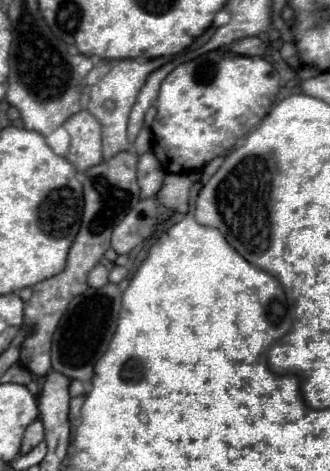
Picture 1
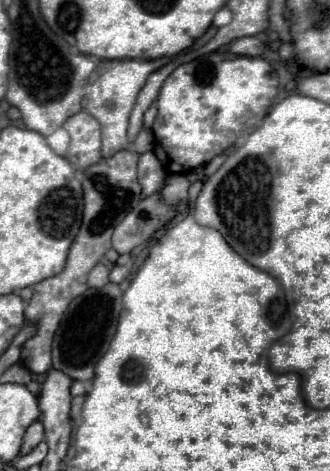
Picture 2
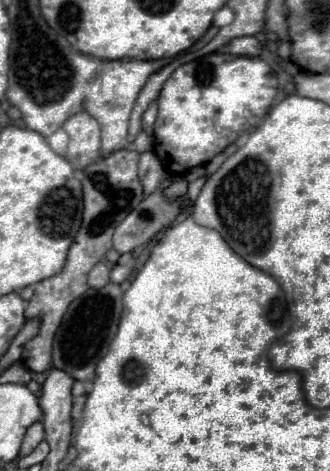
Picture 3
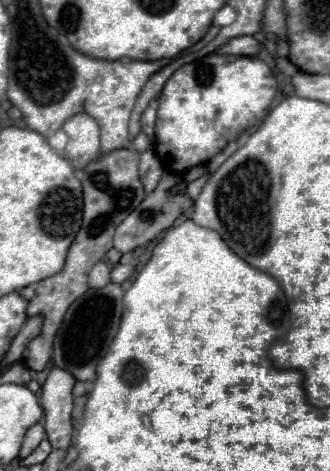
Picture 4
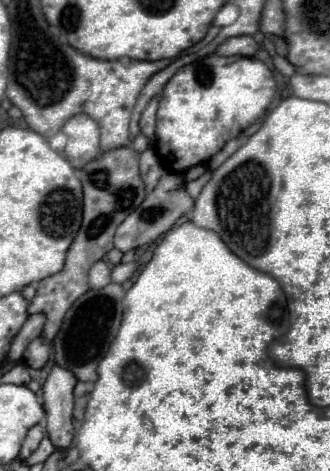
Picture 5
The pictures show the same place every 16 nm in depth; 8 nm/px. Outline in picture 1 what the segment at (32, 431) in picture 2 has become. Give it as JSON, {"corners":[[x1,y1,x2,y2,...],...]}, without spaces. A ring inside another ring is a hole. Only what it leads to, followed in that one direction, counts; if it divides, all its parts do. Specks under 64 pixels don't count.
{"corners":[[36,418,28,428,26,428,26,432,24,432,24,440,22,440,22,454,24,452,30,452,36,444,40,444,44,440,44,426,42,426,42,422]]}

